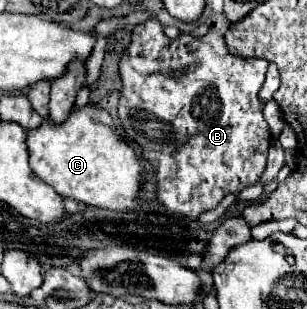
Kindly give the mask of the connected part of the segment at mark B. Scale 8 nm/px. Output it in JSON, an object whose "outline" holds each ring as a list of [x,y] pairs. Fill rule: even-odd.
{"outline":[[[145,21],[133,29],[131,43],[119,69],[123,81],[119,101],[121,125],[127,137],[143,147],[143,157],[149,165],[155,167],[159,181],[157,197],[167,209],[197,219],[203,211],[217,207],[225,195],[239,195],[245,187],[259,183],[267,167],[267,149],[271,141],[271,131],[263,117],[263,103],[257,97],[265,81],[267,61],[229,55],[225,39],[217,31],[209,31],[201,39],[191,35],[169,39],[163,35],[161,23]],[[177,71],[181,71],[181,77],[171,77]],[[125,73],[137,75],[135,79],[125,79]]]}

